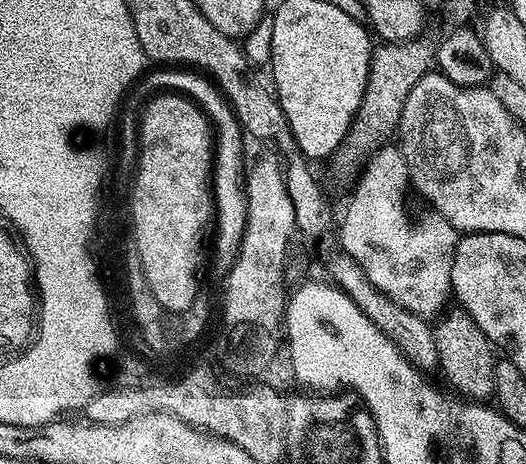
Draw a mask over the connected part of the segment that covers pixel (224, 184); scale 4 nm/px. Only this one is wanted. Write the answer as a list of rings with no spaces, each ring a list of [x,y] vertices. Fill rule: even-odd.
[[[195,70],[159,71],[163,72],[148,71],[145,80],[151,84],[167,84],[163,86],[179,84],[178,91],[193,98],[195,103],[207,113],[217,129],[217,147],[213,152],[213,220],[217,228],[219,224],[219,233],[215,236],[215,264],[222,270],[228,270],[234,265],[235,256],[239,253],[239,244],[243,240],[243,231],[246,228],[244,137],[241,135],[239,122],[235,118],[235,113],[231,111],[231,105],[206,75]]]

